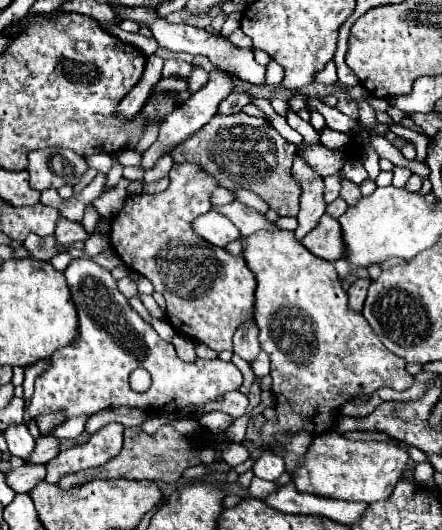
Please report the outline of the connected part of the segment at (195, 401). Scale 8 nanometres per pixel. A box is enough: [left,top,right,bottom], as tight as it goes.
[26,259,242,417]

